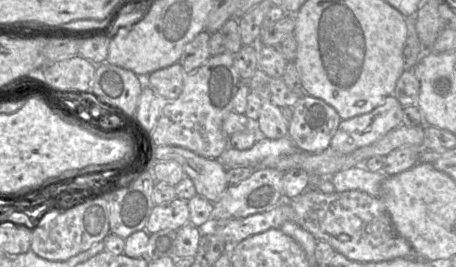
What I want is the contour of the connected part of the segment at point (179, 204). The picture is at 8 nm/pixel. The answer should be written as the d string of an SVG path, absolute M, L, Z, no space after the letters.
M176 197L168 203L153 207L146 229L150 234L164 229L178 230L189 222L189 218L188 200Z

